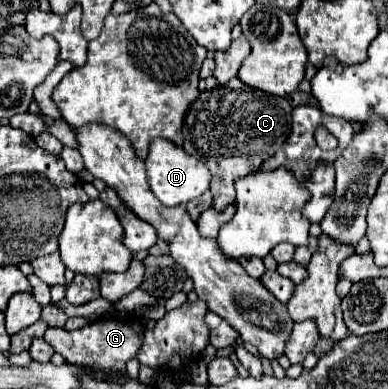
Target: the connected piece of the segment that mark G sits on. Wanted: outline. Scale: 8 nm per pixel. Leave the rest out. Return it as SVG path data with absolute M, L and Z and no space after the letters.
M111 310L105 316L73 332L63 328L47 328L43 338L55 348L55 352L59 352L71 364L83 364L99 372L105 372L105 370L125 372L125 362L135 358L139 352L139 346L143 342L143 332L145 332L145 326L137 314Z

